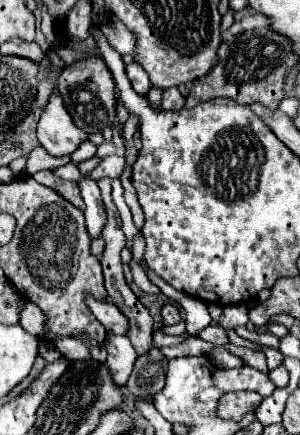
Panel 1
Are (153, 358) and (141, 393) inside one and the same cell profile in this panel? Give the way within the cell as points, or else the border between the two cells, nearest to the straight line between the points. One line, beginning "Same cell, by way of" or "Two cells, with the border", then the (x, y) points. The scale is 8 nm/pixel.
Same cell, by way of (148, 375)

